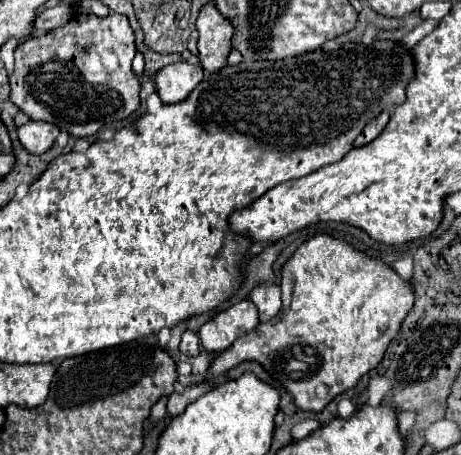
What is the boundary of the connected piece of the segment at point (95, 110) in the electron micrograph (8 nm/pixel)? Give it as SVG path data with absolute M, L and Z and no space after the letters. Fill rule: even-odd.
M74 14L66 26L46 34L32 36L16 48L16 68L10 76L10 100L30 116L66 130L70 136L84 138L96 134L112 122L128 118L140 104L140 80L132 72L132 58L136 54L134 32L124 14L108 14L104 18L92 14Z

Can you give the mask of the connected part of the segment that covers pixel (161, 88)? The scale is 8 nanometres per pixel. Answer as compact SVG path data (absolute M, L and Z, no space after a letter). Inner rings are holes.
M176 62L168 64L158 70L156 94L164 104L176 104L188 98L188 94L200 84L202 80L202 66L190 62Z

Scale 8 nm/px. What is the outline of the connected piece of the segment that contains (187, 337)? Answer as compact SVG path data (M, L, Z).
M184 332L180 342L180 352L186 356L198 356L200 354L200 340L194 332Z

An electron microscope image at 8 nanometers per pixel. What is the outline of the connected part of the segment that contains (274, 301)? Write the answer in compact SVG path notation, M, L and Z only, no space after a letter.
M266 282L266 284L258 284L252 292L250 292L250 300L256 304L258 314L260 314L260 322L268 322L272 320L282 306L280 300L280 288L274 282Z

